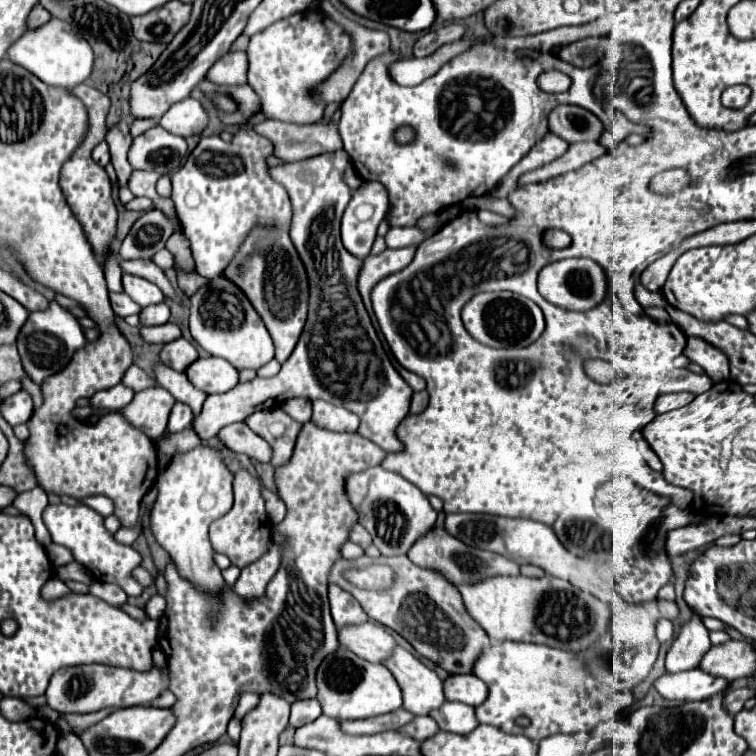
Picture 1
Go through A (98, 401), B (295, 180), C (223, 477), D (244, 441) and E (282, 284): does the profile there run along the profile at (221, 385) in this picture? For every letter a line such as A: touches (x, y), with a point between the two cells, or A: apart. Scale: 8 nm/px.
A: apart
B: touches (224, 392)
C: apart
D: apart
E: apart

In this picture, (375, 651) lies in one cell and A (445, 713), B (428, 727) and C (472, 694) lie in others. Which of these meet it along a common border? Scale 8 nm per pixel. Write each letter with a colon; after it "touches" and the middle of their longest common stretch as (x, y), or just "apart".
A: apart
B: apart
C: apart

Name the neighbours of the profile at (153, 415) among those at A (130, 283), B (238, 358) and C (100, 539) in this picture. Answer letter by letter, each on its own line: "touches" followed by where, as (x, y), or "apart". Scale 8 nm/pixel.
A: apart
B: apart
C: apart

